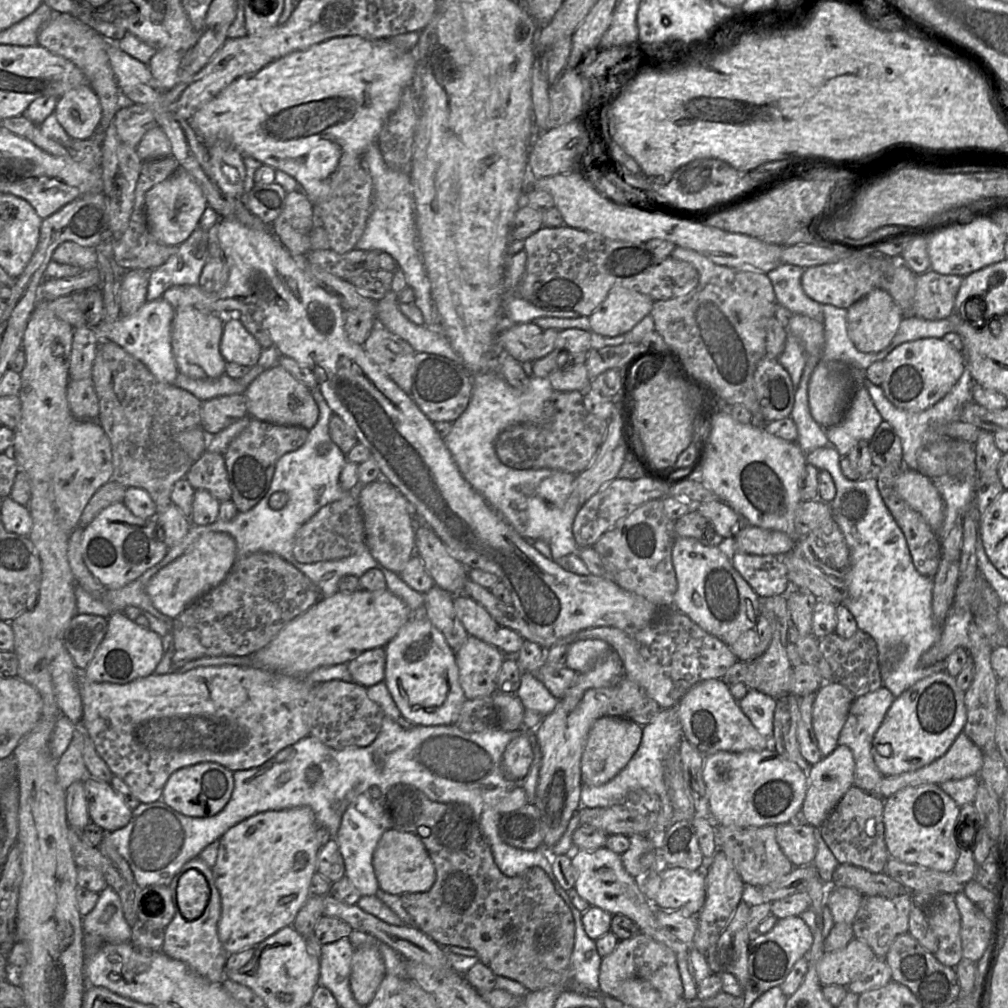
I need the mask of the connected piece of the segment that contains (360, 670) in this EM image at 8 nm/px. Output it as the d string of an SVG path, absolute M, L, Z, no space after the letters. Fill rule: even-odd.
M385 647L367 650L347 663L352 681L367 688L384 679Z

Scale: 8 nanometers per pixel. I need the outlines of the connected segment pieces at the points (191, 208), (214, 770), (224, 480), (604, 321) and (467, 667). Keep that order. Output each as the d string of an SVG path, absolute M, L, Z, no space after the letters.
M180 167L170 177L154 185L145 195L149 231L157 241L169 246L179 246L192 234L207 207L201 187Z
M200 762L180 768L168 778L161 799L177 812L191 817L208 817L220 812L234 788L233 772L215 762Z
M205 451L191 465L185 478L195 490L207 490L220 502L231 499L224 454Z
M615 287L588 317L589 331L595 337L627 334L644 317L650 315L654 302L642 293Z
M469 636L455 651L459 684L467 700L491 697L506 656L497 647Z

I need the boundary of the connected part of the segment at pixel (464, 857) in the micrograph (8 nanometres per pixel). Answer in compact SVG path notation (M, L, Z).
M408 784L393 785L384 795L380 792L379 803L390 820L390 829L417 836L435 868L435 882L428 891L400 895L413 926L440 946L475 950L479 961L489 967L495 976L515 980L528 992L540 991L563 981L574 947L575 924L571 909L556 892L543 869L534 866L517 876L505 876L497 867L491 848L468 805L432 801Z

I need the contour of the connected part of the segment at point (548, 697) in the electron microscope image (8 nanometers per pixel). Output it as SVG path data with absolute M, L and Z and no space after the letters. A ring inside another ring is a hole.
M522 672L515 694L526 710L537 712L544 717L550 714L558 703L558 699L551 695L533 673Z

